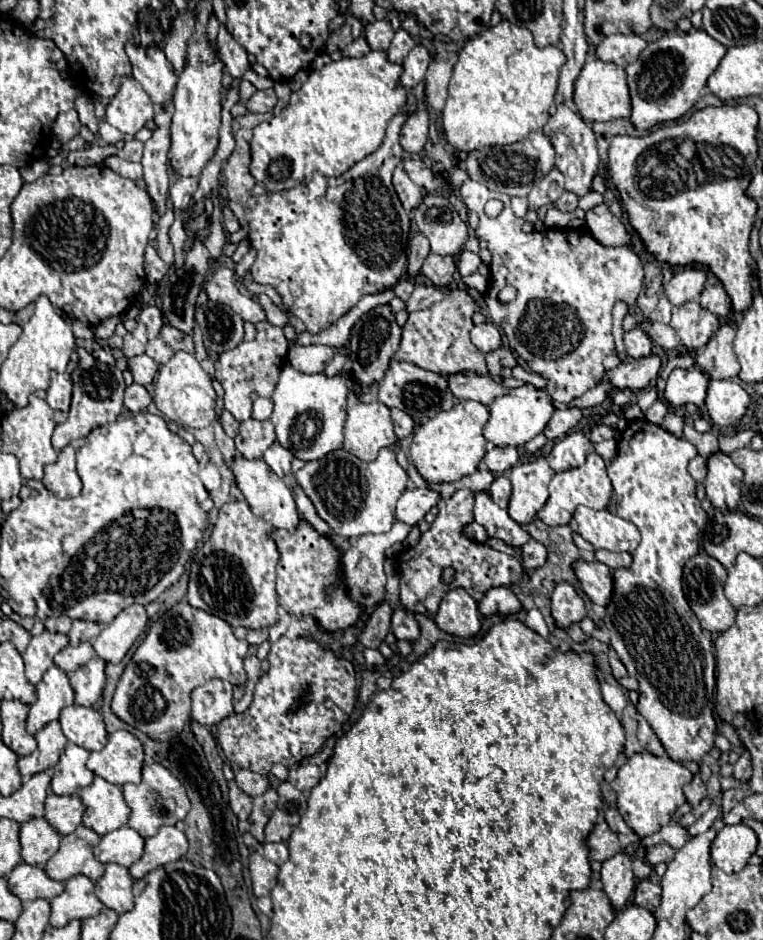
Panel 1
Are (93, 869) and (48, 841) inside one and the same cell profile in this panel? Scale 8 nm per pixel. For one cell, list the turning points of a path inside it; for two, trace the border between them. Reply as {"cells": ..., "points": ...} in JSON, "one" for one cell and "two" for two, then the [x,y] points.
{"cells":"two","points":[[44,868],[47,861],[59,850],[62,836]]}

